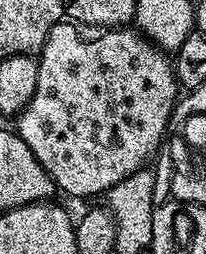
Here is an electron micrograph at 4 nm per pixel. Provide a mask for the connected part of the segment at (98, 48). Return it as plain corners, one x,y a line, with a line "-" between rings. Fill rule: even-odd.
63,21
57,23
52,30
46,34
46,40
42,46
40,54
37,56
40,65
40,77
36,77
36,93
32,93
32,101
28,101
28,105
22,110
21,115
17,116
16,133
24,141
24,145
28,145
28,149
32,149
32,153
36,157
36,161
40,161
40,165
44,165
44,169
48,173
48,177
52,177
55,188
59,192
63,191
66,195
75,195
76,198
82,199
85,195
98,195
115,187
120,181
124,181
132,173
143,170
147,166
146,163
154,155
154,150
163,146
164,140
168,135
168,128
172,122
172,116
176,111
176,104
180,98
180,84
177,76
174,75
174,65
171,56
163,51
157,43
151,43
145,35
137,30
131,29
106,29
95,39
78,40
79,28
73,22

